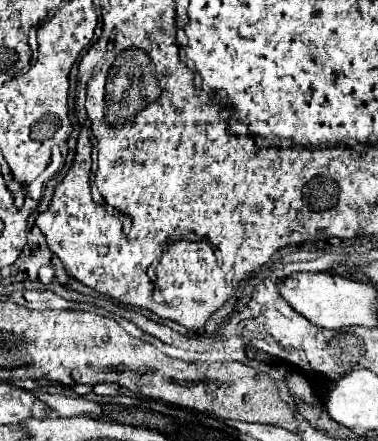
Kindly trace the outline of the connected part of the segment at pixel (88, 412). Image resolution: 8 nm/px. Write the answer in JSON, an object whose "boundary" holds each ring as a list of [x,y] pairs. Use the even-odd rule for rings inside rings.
{"boundary":[[[39,393],[37,395],[45,405],[49,405],[53,411],[57,411],[59,417],[93,417],[103,419],[101,405],[87,401],[85,397],[65,397],[65,395],[49,395]]]}

